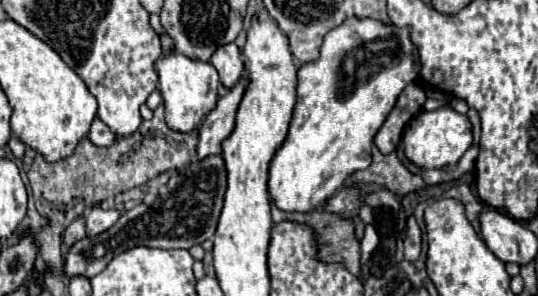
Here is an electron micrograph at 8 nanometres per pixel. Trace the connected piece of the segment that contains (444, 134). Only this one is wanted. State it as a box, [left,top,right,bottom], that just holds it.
[403,106,473,168]

